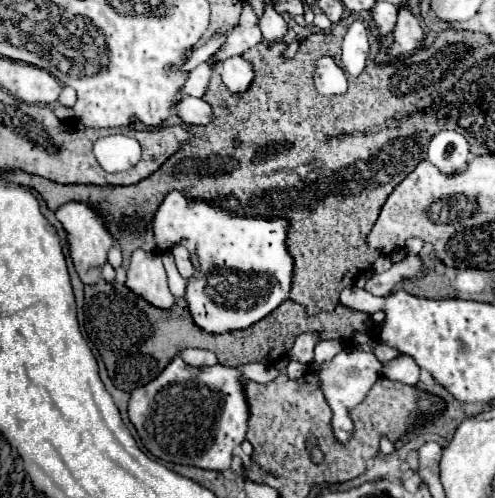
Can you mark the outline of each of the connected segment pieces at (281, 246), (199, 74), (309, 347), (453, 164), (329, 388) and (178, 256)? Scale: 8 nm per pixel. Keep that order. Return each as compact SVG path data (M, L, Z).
M171 191L153 215L157 245L191 247L191 255L197 255L197 249L203 245L203 265L219 267L219 271L203 271L203 277L193 275L185 293L195 323L209 333L251 327L289 299L293 257L285 243L287 233L289 219L233 215L221 203L191 199L183 191Z
M209 57L205 63L195 67L187 79L187 85L183 87L183 93L191 95L191 97L203 97L209 87L209 79L213 75L213 63L215 63L215 59Z
M303 333L295 339L293 349L289 351L289 359L291 361L299 361L303 365L313 363L313 349L317 343L317 335L315 333Z
M439 131L427 149L427 159L447 177L463 173L469 157L467 139L455 131Z
M343 349L341 353L337 353L331 361L327 363L321 363L321 365L313 365L311 367L313 373L317 375L319 383L321 383L321 391L333 411L333 437L337 443L345 445L351 435L353 435L354 424L349 416L349 412L355 405L359 405L365 395L369 393L369 389L373 387L373 383L383 377L383 365L381 361L373 355L373 353L367 353L367 351L359 351L359 349Z
M175 247L173 249L173 255L175 255L175 263L177 263L177 269L179 269L181 277L183 279L189 279L193 275L193 265L191 265L191 257L189 257L187 249Z

